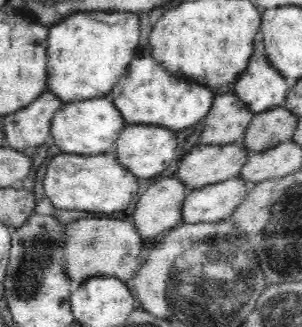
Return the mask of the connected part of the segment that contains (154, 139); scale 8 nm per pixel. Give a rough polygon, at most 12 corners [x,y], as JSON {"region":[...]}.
{"region":[[126,126],[120,164],[143,181],[178,160],[178,136],[158,126]]}

